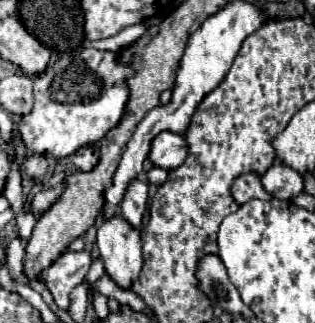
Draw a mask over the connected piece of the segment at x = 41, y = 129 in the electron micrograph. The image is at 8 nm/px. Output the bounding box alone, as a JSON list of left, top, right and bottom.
[19,48,135,158]

